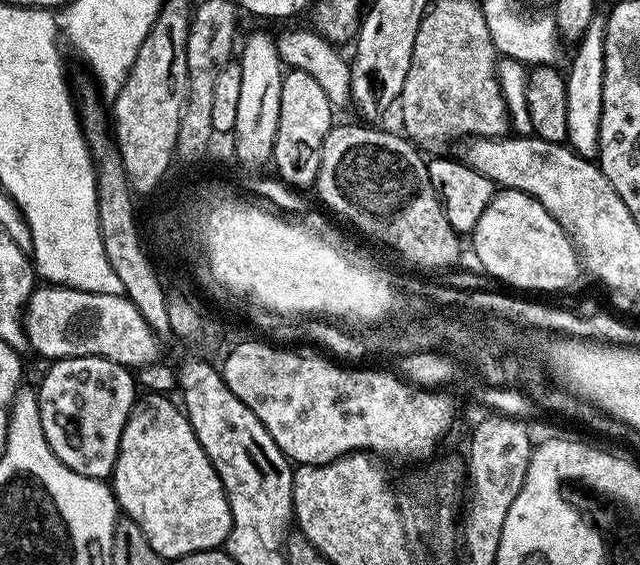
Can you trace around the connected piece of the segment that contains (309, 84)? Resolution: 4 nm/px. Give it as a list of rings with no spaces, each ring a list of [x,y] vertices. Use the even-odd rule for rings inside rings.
[[[289,69],[285,73],[282,84],[282,104],[278,112],[278,136],[274,136],[274,148],[272,149],[272,162],[274,167],[276,166],[275,173],[280,181],[301,192],[307,191],[307,186],[308,189],[315,187],[316,177],[320,175],[322,144],[334,125],[332,114],[334,114],[334,107],[330,104],[326,92],[322,92],[322,84],[318,84],[318,80],[310,76],[310,72]]]

